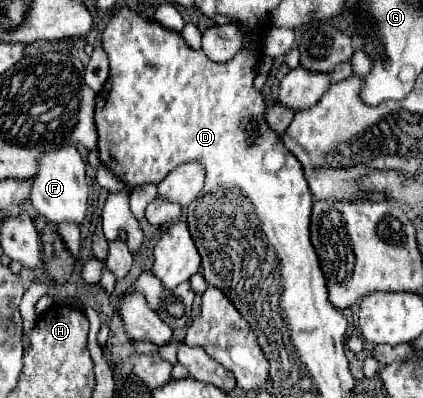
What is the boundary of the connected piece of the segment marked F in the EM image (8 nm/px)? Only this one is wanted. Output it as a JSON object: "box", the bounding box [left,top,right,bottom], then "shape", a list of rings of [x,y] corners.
{"box":[32,146,88,224],"shape":[[[64,146],[60,150],[52,150],[40,158],[38,174],[32,180],[32,206],[52,224],[74,222],[80,224],[88,210],[88,184],[86,184],[86,168],[80,152],[74,146]]]}

